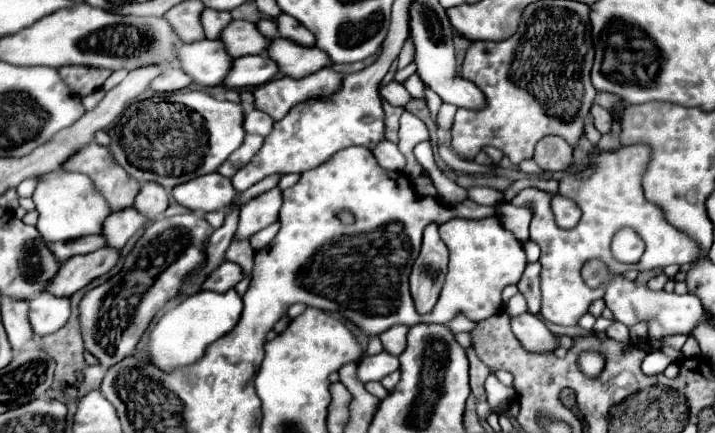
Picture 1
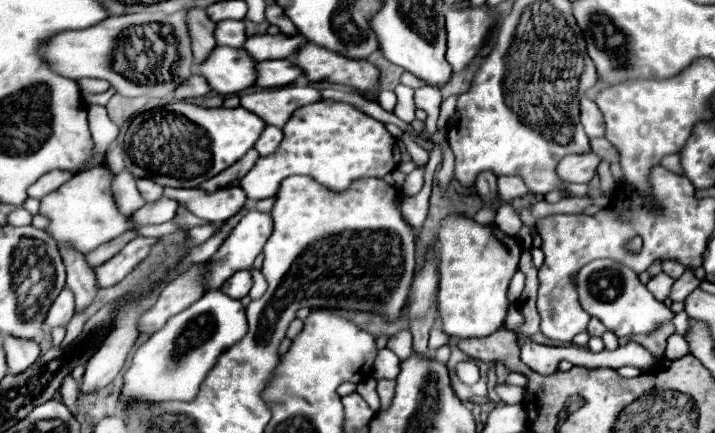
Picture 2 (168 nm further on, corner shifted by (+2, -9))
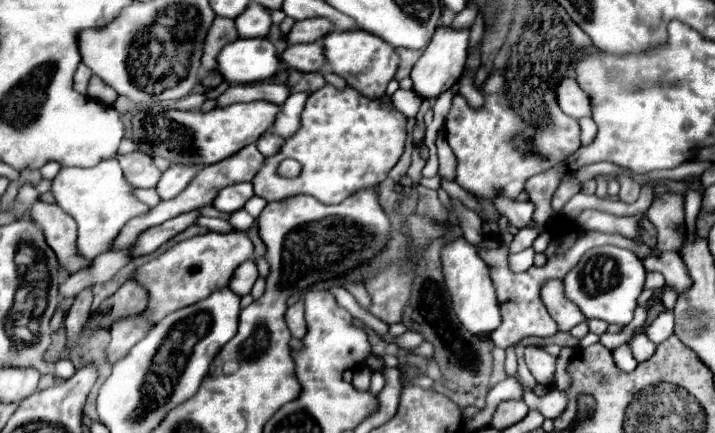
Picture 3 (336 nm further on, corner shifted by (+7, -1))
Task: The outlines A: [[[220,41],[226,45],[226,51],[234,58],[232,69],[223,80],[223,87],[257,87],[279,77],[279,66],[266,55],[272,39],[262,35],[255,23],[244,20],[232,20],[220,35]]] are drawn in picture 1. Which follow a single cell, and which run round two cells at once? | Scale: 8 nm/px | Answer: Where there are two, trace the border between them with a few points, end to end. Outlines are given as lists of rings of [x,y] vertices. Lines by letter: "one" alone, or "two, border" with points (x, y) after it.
A: two, border (265, 54), (244, 54), (234, 59)

